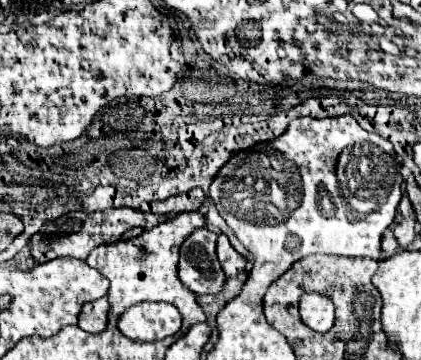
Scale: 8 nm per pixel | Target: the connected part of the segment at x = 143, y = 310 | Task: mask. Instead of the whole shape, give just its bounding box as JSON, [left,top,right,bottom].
[117,303,181,341]

